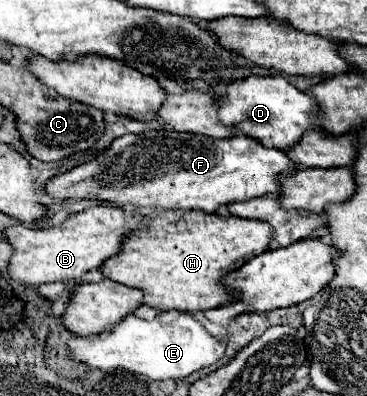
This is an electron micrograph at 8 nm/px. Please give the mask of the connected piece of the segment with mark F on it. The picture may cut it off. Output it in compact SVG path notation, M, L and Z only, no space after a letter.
M148 130L142 134L124 134L116 138L106 150L86 164L80 164L64 174L50 178L44 186L46 194L56 202L60 200L106 200L116 206L134 204L140 208L164 210L202 210L214 214L218 206L250 200L264 194L278 194L278 174L294 172L296 166L284 156L282 150L262 148L256 140L234 136L214 140L202 134L182 134L174 130Z

